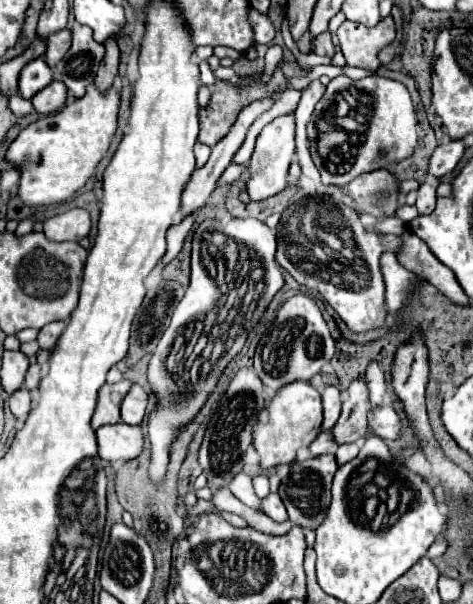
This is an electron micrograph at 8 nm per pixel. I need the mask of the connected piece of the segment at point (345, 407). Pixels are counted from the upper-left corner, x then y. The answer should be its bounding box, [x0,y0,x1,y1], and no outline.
[330,379,370,447]

